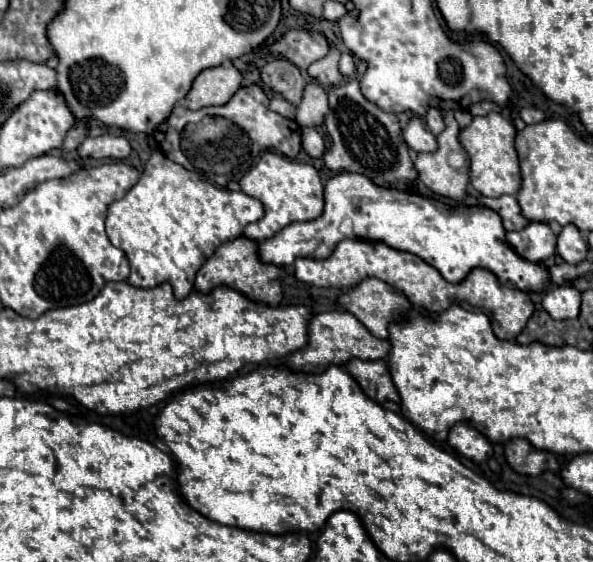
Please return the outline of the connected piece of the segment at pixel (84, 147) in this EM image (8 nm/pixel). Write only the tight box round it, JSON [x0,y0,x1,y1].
[77,134,131,160]

